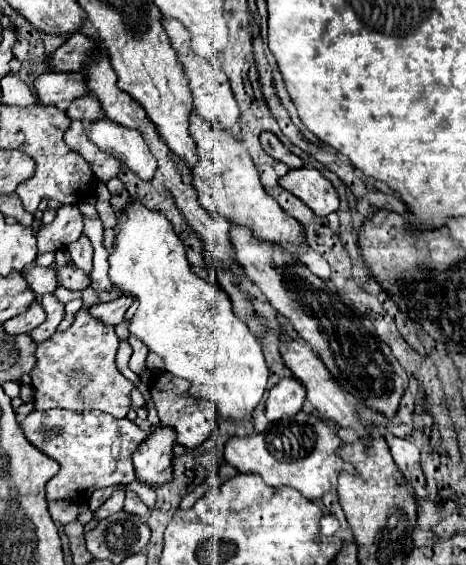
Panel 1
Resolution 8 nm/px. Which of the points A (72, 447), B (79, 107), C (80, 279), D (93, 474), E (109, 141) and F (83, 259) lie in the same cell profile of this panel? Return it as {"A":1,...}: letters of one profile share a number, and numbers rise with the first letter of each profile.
{"A":1,"B":2,"C":3,"D":1,"E":4,"F":5}

